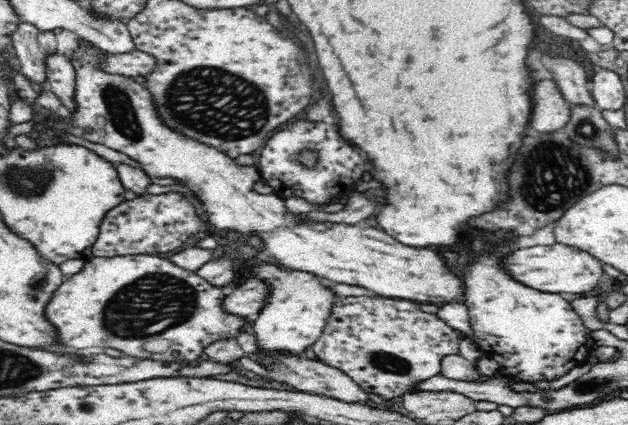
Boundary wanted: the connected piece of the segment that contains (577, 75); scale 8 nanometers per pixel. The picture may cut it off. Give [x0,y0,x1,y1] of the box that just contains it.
[542,55,596,106]

